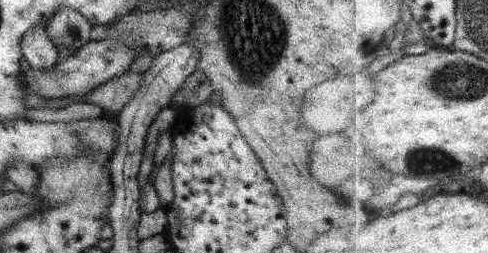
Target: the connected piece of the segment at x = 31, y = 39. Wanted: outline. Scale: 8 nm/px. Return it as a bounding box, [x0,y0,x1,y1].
[20,23,61,70]

